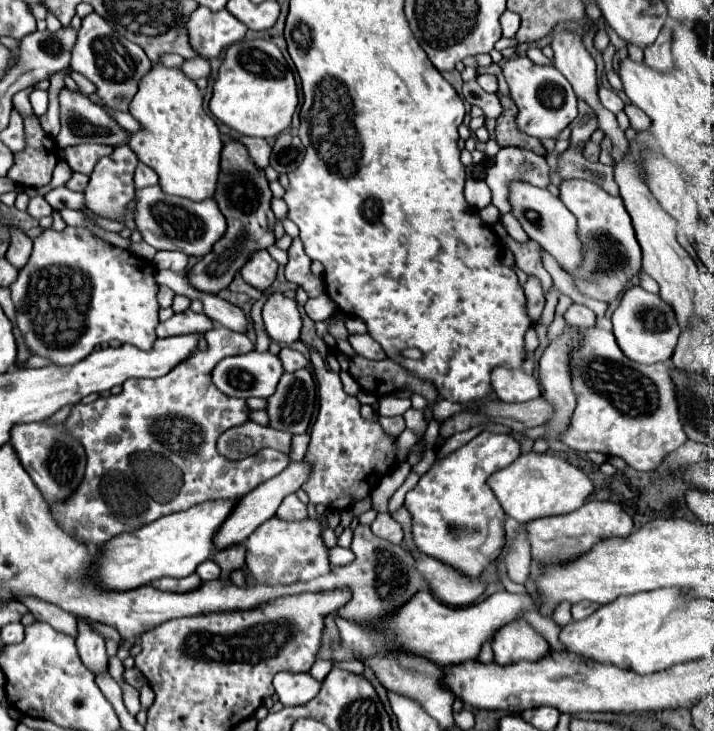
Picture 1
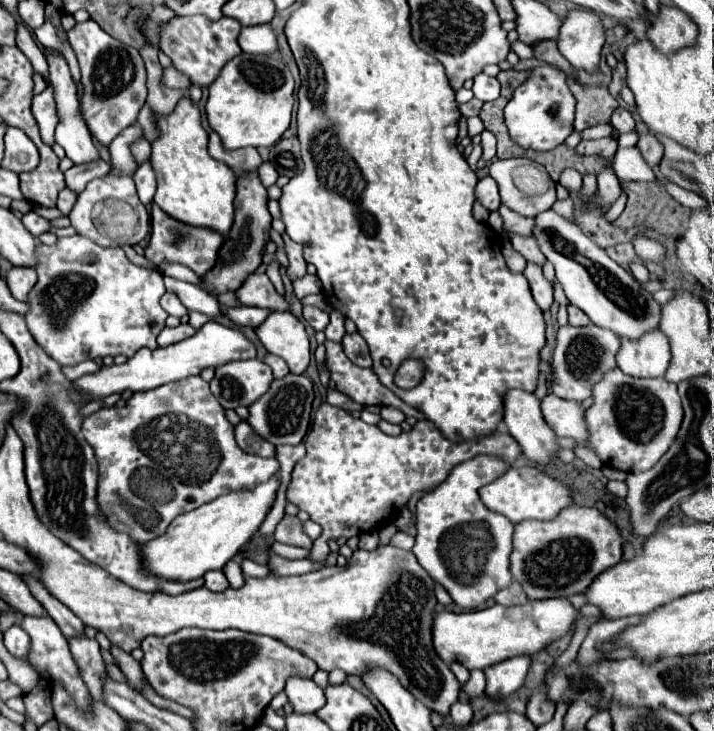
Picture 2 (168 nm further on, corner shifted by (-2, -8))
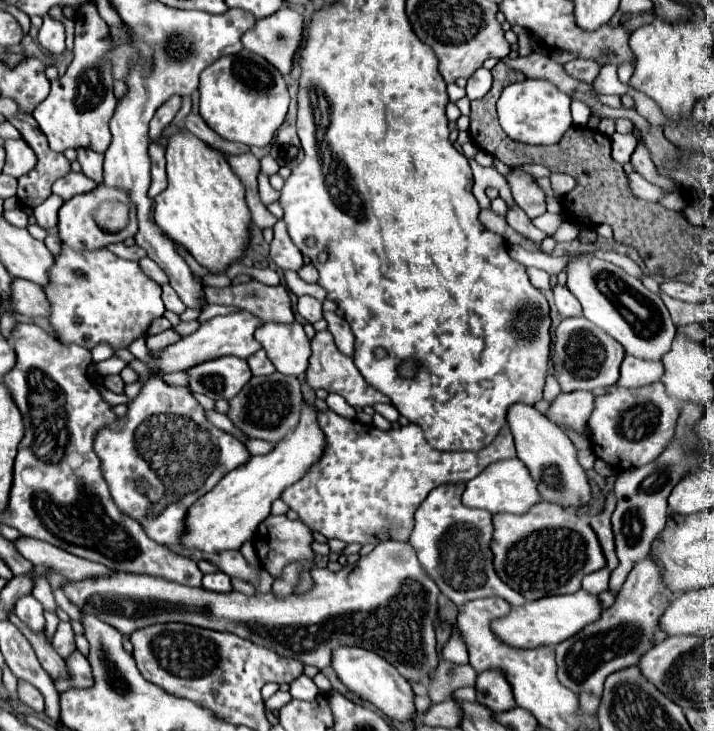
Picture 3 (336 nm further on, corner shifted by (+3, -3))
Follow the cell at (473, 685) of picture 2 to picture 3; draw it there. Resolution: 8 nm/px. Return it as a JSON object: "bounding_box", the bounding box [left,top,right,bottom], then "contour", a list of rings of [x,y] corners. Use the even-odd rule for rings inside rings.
{"bounding_box":[428,661,478,703],"contour":[[[440,661],[434,679],[430,679],[428,693],[432,703],[444,703],[458,687],[474,687],[478,673],[472,665],[454,665]]]}

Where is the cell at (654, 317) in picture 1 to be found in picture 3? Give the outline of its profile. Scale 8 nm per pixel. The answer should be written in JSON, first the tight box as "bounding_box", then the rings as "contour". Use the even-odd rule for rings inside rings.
{"bounding_box":[618,355,664,387],"contour":[[[626,355],[620,365],[618,385],[622,387],[642,387],[658,381],[664,373],[662,361],[642,361],[638,357]]]}

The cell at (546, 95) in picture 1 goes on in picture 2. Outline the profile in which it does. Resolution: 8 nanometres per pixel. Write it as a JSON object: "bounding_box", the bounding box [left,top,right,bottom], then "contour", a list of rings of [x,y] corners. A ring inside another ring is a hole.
{"bounding_box":[505,66,575,150],"contour":[[[553,66],[531,70],[531,78],[519,86],[505,106],[505,124],[515,144],[531,150],[553,150],[573,132],[575,98],[567,86],[567,76]]]}

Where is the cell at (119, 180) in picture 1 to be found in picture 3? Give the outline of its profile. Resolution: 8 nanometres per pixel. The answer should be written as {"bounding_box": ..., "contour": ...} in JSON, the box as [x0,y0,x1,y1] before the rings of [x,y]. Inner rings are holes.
{"bounding_box":[58,185,138,249],"contour":[[[96,185],[90,193],[72,197],[70,201],[64,201],[64,205],[58,211],[58,229],[60,229],[60,241],[74,247],[74,249],[100,249],[106,247],[110,243],[122,243],[128,237],[134,237],[134,233],[138,231],[138,223],[136,223],[136,209],[134,203],[130,201],[128,193],[124,189],[114,189],[114,187],[106,187],[106,185]],[[106,199],[114,199],[114,201],[124,201],[130,207],[130,223],[126,229],[122,229],[120,233],[112,235],[112,233],[104,233],[92,219],[92,213],[98,209],[98,205]]]}

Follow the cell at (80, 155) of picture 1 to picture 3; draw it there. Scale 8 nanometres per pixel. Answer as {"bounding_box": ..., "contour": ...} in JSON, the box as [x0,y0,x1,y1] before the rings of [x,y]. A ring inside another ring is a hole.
{"bounding_box":[52,171,94,201],"contour":[[[70,171],[66,177],[60,177],[60,181],[56,181],[52,185],[52,193],[60,195],[64,201],[78,195],[78,193],[86,193],[94,189],[94,181],[90,181],[84,173],[74,173]]]}

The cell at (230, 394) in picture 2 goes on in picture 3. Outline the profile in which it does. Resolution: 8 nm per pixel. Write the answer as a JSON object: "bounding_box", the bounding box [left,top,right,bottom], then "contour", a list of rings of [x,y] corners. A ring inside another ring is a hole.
{"bounding_box":[188,355,252,401],"contour":[[[232,355],[196,365],[188,371],[188,375],[190,389],[214,401],[218,399],[230,401],[230,397],[236,397],[242,391],[242,387],[252,379],[248,361]]]}

